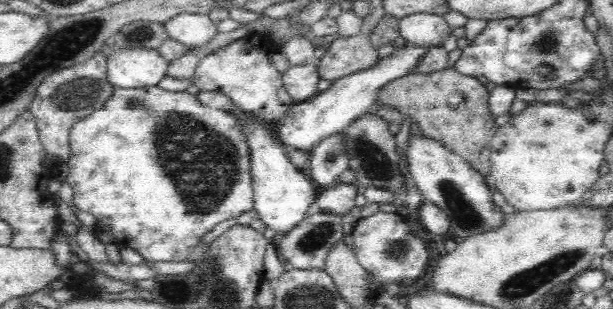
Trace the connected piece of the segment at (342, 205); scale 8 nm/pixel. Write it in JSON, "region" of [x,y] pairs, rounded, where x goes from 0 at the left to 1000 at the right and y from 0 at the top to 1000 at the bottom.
{"region":[[[553,592],[548,602],[533,608],[507,657],[501,699],[522,683],[537,683],[546,693],[563,696],[574,667],[579,667],[582,621],[591,615],[584,595]]]}

